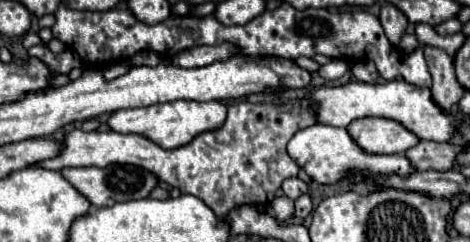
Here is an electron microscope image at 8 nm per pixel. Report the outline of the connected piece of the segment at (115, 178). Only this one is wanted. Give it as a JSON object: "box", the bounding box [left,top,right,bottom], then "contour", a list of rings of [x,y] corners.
{"box":[61,166,159,206],"contour":[[[107,166],[107,168],[63,168],[61,174],[83,194],[87,200],[99,206],[111,206],[111,202],[125,202],[131,198],[147,198],[159,184],[157,176],[137,166]]]}

